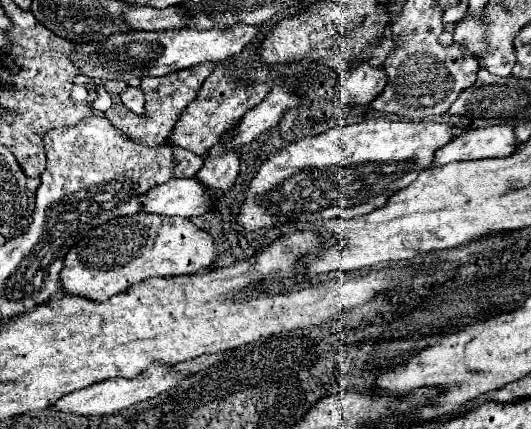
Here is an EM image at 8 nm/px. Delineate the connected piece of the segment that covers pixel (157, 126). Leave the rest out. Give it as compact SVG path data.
M202 62L202 64L192 66L188 70L178 70L176 74L166 74L166 76L160 76L160 78L142 78L142 92L146 96L146 112L148 112L148 116L140 118L140 116L128 112L122 104L114 104L110 110L106 110L106 118L118 130L122 130L124 134L140 138L148 146L158 146L172 134L172 128L174 128L176 120L186 110L186 106L196 100L202 82L212 74L212 70L214 70L212 62Z

